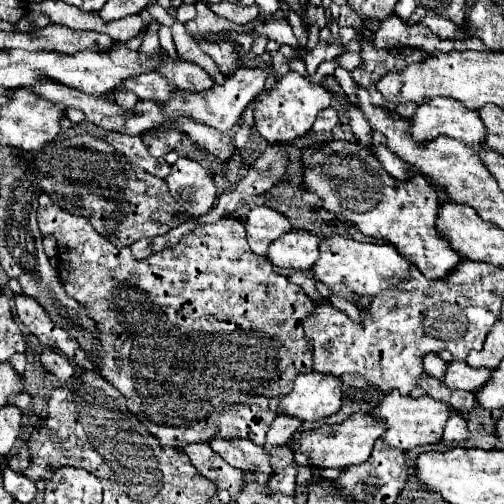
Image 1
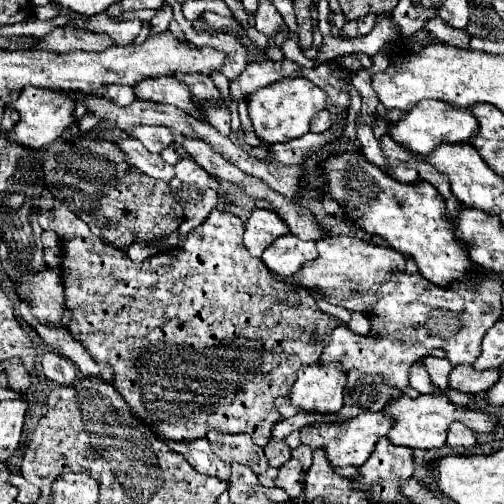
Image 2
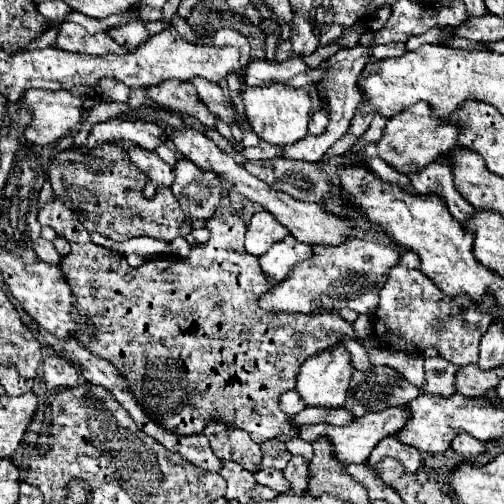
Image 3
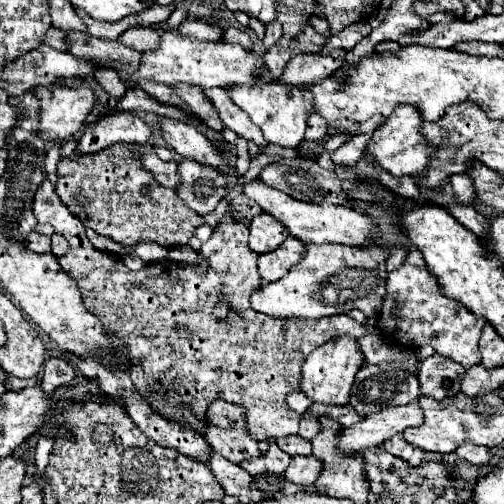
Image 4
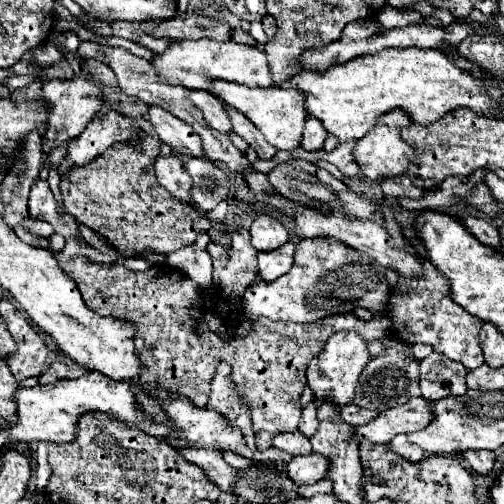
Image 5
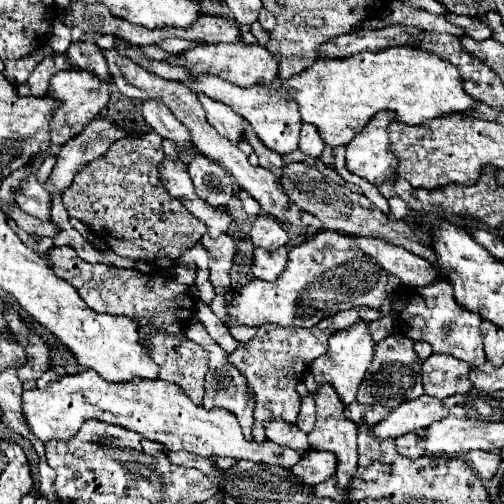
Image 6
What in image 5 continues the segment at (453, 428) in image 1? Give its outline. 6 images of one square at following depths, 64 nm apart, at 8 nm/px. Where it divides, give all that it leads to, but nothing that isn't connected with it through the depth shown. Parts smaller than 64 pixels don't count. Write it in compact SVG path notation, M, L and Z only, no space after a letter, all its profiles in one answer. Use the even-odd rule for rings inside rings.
M466 450L462 458L472 466L474 472L478 474L490 474L496 462L496 454L490 450Z

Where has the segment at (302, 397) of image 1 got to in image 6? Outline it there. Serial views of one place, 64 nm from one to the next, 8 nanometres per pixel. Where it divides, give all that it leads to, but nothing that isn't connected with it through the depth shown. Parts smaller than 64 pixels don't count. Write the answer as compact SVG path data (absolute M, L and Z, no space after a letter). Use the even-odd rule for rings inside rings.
M360 320L358 324L352 324L352 328L346 328L346 330L340 330L340 332L334 332L334 336L330 338L330 348L324 356L316 358L310 366L310 372L314 374L314 380L318 382L318 386L322 386L324 382L330 382L340 400L348 406L356 400L356 392L358 392L358 386L360 382L364 380L364 374L368 370L368 364L372 362L374 358L374 340L370 336L370 330L368 330L368 320Z

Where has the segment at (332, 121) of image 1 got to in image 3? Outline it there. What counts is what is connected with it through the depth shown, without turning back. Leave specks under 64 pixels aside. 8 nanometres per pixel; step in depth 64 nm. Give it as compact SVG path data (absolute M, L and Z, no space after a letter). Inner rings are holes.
M324 110L314 112L314 114L312 114L312 120L310 120L310 124L308 124L310 134L312 134L312 136L318 136L318 134L322 134L322 132L326 130L326 126L328 126L328 112L324 112Z

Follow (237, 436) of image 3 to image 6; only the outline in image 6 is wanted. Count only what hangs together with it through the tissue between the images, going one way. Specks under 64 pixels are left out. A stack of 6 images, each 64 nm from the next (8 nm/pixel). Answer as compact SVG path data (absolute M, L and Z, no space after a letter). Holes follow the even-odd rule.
M192 320L186 328L186 336L196 342L198 346L202 346L206 352L208 352L208 372L206 372L206 378L204 378L204 406L206 408L226 408L230 410L232 414L238 416L240 420L240 426L244 430L244 436L250 438L250 430L252 430L252 414L254 414L254 400L252 400L252 392L248 392L248 386L246 386L246 380L244 376L238 372L238 368L234 364L228 362L228 354L208 336L206 328L202 326L202 322L196 322Z

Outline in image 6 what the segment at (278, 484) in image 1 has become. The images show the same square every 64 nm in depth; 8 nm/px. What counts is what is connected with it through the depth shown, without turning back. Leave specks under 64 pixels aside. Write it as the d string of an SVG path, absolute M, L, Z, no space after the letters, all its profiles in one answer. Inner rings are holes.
M310 450L308 456L302 456L302 458L304 460L300 460L292 468L292 472L306 484L312 484L312 486L320 484L320 482L332 478L336 472L336 456L332 456L332 452Z

